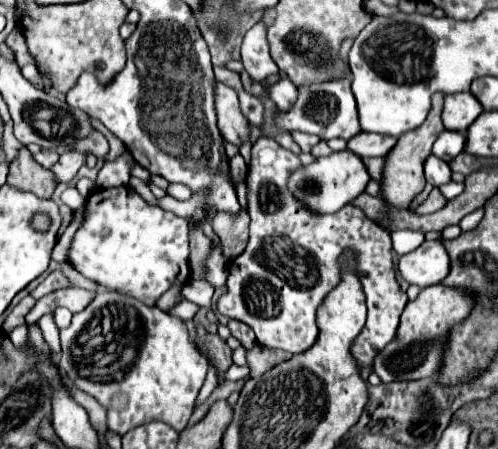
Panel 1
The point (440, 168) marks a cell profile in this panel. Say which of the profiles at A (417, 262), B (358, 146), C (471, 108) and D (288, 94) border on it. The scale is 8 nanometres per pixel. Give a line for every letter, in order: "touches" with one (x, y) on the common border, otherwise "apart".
A: apart
B: apart
C: apart
D: apart

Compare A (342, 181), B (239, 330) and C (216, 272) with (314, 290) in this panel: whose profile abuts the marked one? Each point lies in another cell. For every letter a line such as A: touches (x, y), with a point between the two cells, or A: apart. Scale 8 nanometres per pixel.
A: touches (304, 203)
B: touches (248, 326)
C: touches (227, 274)

